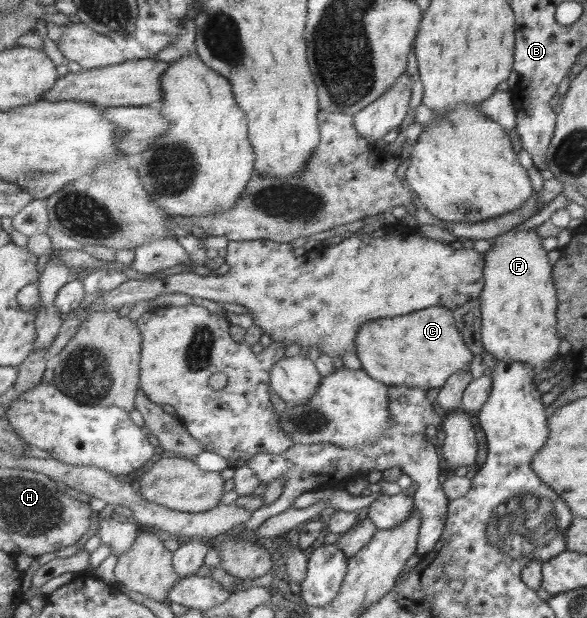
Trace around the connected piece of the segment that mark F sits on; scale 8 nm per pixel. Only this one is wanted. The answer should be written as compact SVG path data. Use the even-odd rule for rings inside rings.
M508 230L508 232L500 233L498 236L494 237L490 248L482 254L483 257L483 287L481 288L480 294L477 296L479 302L479 313L481 314L481 345L485 352L489 352L496 361L516 361L524 364L528 364L532 367L536 373L544 370L543 368L550 362L553 356L557 356L558 343L560 338L556 334L556 319L555 312L557 307L557 300L555 299L555 288L551 279L551 267L552 265L548 263L546 257L546 251L541 245L542 237L537 235L535 230Z

